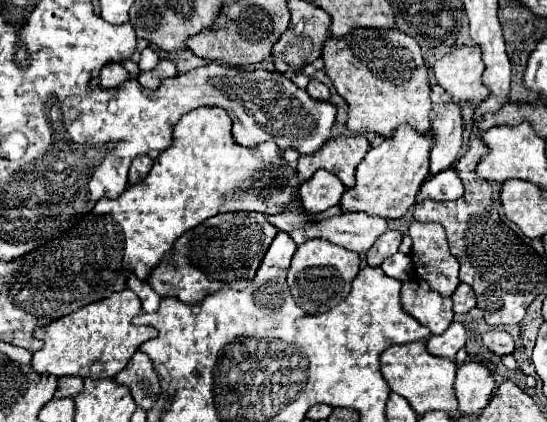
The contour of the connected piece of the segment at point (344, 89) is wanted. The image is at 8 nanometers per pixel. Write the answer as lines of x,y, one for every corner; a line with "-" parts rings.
355,29
341,39
329,37
323,47
323,61
333,87
349,103
347,127
351,133
369,131
387,139
399,125
409,125
423,135
431,131
427,67
417,41
401,29

